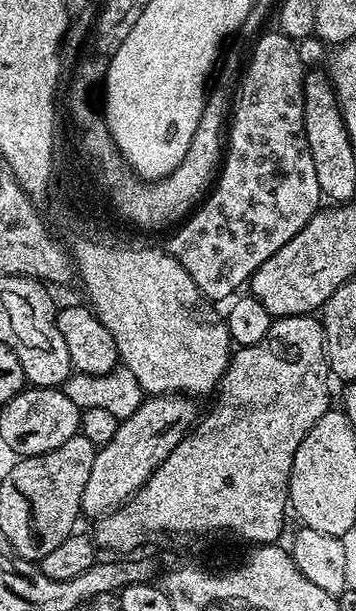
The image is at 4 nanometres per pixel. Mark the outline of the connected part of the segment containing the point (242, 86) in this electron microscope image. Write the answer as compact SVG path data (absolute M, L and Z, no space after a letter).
M279 30L268 32L253 46L252 57L249 60L247 57L246 63L242 68L242 75L238 81L238 95L235 97L234 111L230 116L232 129L229 130L228 128L226 132L226 155L223 157L218 179L215 181L211 191L207 193L203 203L171 233L173 236L169 238L168 244L166 244L166 250L179 262L182 270L186 270L186 274L190 274L190 278L194 278L194 286L198 286L201 297L207 298L209 301L217 302L216 300L224 299L224 301L227 301L229 298L235 297L243 289L240 287L243 284L245 287L251 281L253 274L258 270L258 266L262 266L262 262L266 262L266 258L270 258L270 254L282 250L282 246L286 246L286 242L290 242L290 238L294 238L298 234L298 230L302 230L302 226L306 226L306 222L310 222L313 214L321 211L322 197L318 186L318 174L314 174L314 158L310 154L308 143L304 141L305 75L306 61L300 55L297 41L291 40L283 32Z

